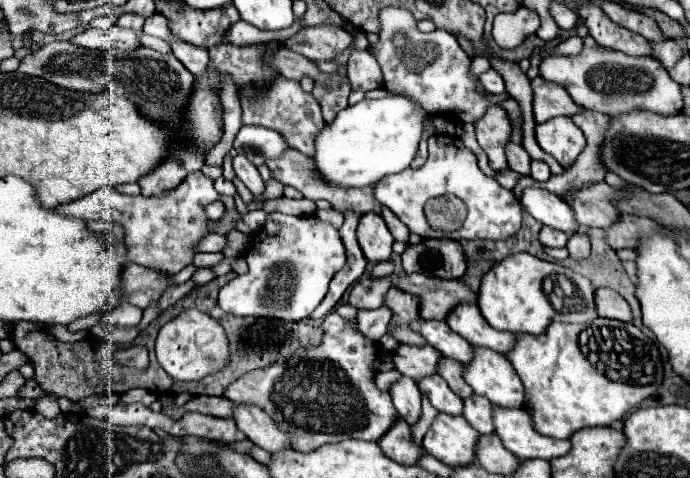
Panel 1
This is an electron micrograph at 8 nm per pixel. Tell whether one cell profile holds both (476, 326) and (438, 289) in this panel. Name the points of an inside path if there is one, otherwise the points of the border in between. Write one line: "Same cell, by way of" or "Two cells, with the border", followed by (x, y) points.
Two cells, with the border (445, 320), (445, 317), (449, 316), (450, 310), (454, 309), (454, 306), (466, 302), (476, 304)

